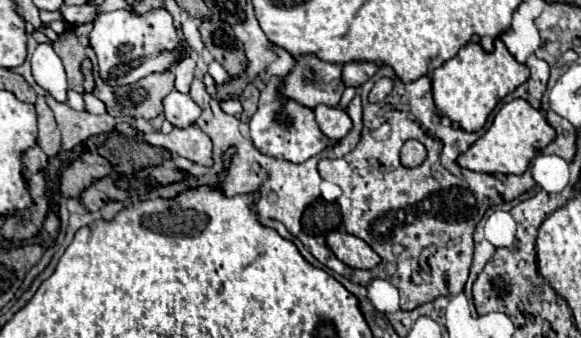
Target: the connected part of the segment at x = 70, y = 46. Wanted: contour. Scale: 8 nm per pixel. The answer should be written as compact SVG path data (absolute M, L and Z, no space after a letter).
M84 23L84 25L74 25L74 29L66 29L62 35L58 35L56 41L50 41L42 31L34 31L32 37L36 39L36 43L48 43L52 45L52 49L58 53L58 57L62 59L64 67L66 67L66 75L68 75L68 87L74 91L82 91L82 71L80 71L80 63L84 57L94 59L96 55L90 53L90 35L92 25Z

